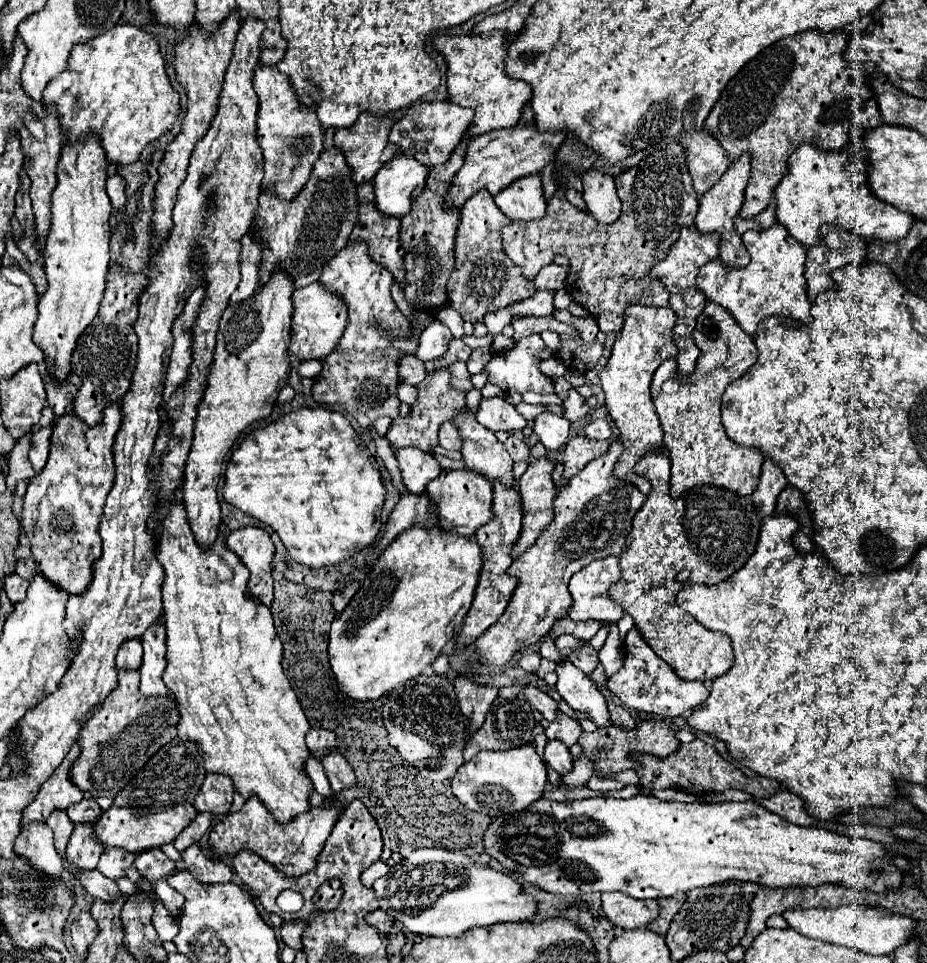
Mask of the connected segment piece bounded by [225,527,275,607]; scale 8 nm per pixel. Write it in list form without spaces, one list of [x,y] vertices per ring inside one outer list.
[[[243,527],[227,535],[225,547],[233,551],[251,573],[247,583],[247,595],[271,607],[273,603],[271,561],[275,555],[275,547],[269,539],[269,533],[259,527]]]

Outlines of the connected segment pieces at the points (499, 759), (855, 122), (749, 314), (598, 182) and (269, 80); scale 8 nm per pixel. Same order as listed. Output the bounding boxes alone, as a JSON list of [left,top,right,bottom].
[[451,743,547,819],[705,31,881,219],[697,223,811,337],[583,171,621,225],[253,65,323,201]]

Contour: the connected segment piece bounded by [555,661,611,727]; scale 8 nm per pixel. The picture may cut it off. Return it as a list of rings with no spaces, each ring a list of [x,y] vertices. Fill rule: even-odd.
[[[571,661],[557,665],[557,685],[555,689],[559,695],[569,703],[569,707],[577,713],[585,713],[597,727],[611,725],[607,701],[597,685],[579,671]]]

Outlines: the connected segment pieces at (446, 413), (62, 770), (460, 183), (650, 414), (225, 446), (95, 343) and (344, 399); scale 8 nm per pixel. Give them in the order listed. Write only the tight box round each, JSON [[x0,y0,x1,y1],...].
[[385,369,465,455],[21,745,83,827],[445,105,565,209],[599,305,677,495],[181,275,293,549],[73,267,147,427],[311,243,411,427]]

